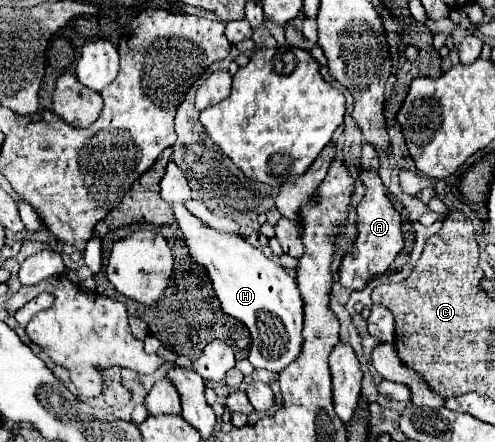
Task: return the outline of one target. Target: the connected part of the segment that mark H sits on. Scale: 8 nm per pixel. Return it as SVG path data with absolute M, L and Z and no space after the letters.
M182 203L174 205L174 215L180 231L184 233L188 249L194 251L194 261L204 263L208 269L212 287L218 301L222 303L224 313L252 329L252 347L246 359L250 359L254 367L272 373L284 371L292 361L298 359L304 343L304 301L300 297L296 279L282 265L268 259L260 249L252 247L244 237L218 233L206 227Z

